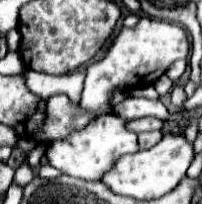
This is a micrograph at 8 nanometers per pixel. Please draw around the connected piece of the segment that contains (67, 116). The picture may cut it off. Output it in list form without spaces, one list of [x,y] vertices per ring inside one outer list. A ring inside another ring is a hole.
[[[53,95],[51,99],[47,99],[47,119],[41,127],[41,131],[37,131],[37,135],[33,135],[35,141],[49,141],[49,139],[63,139],[67,135],[71,135],[73,131],[85,127],[91,117],[87,111],[83,111],[79,105],[73,105],[67,95]]]

